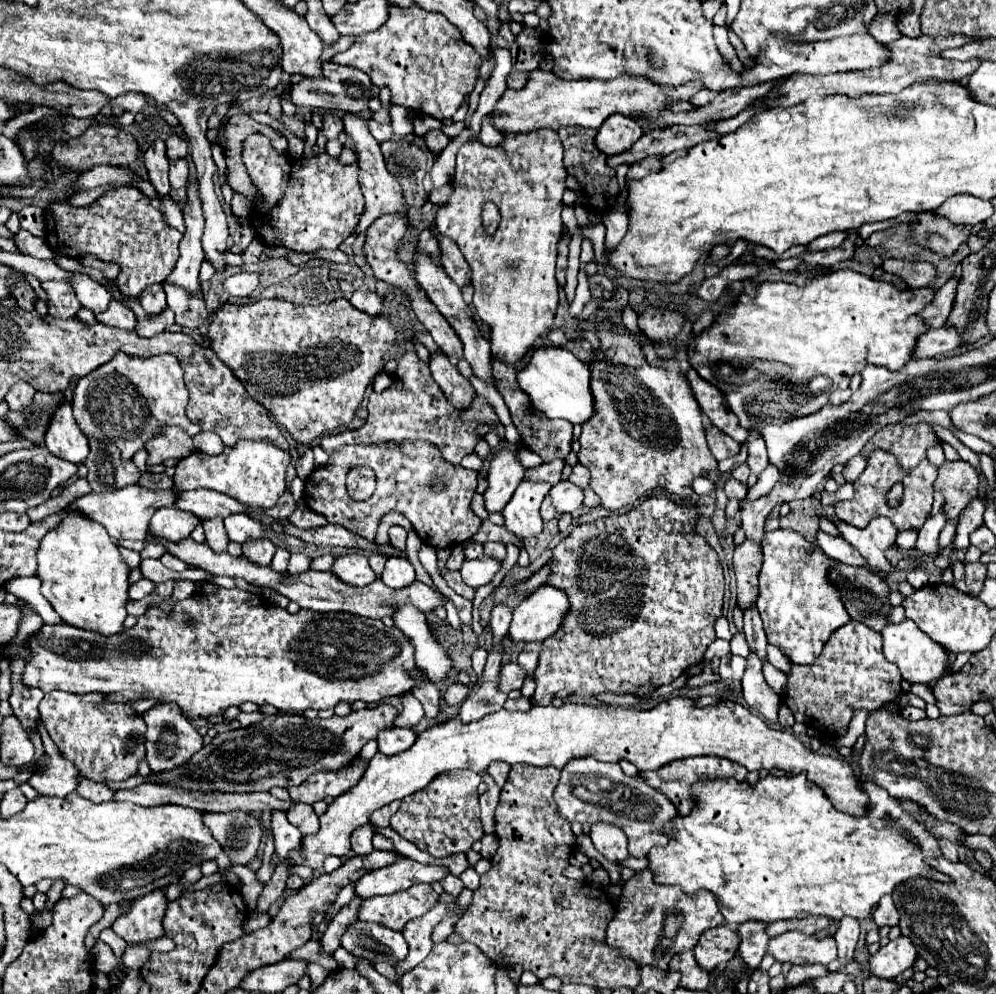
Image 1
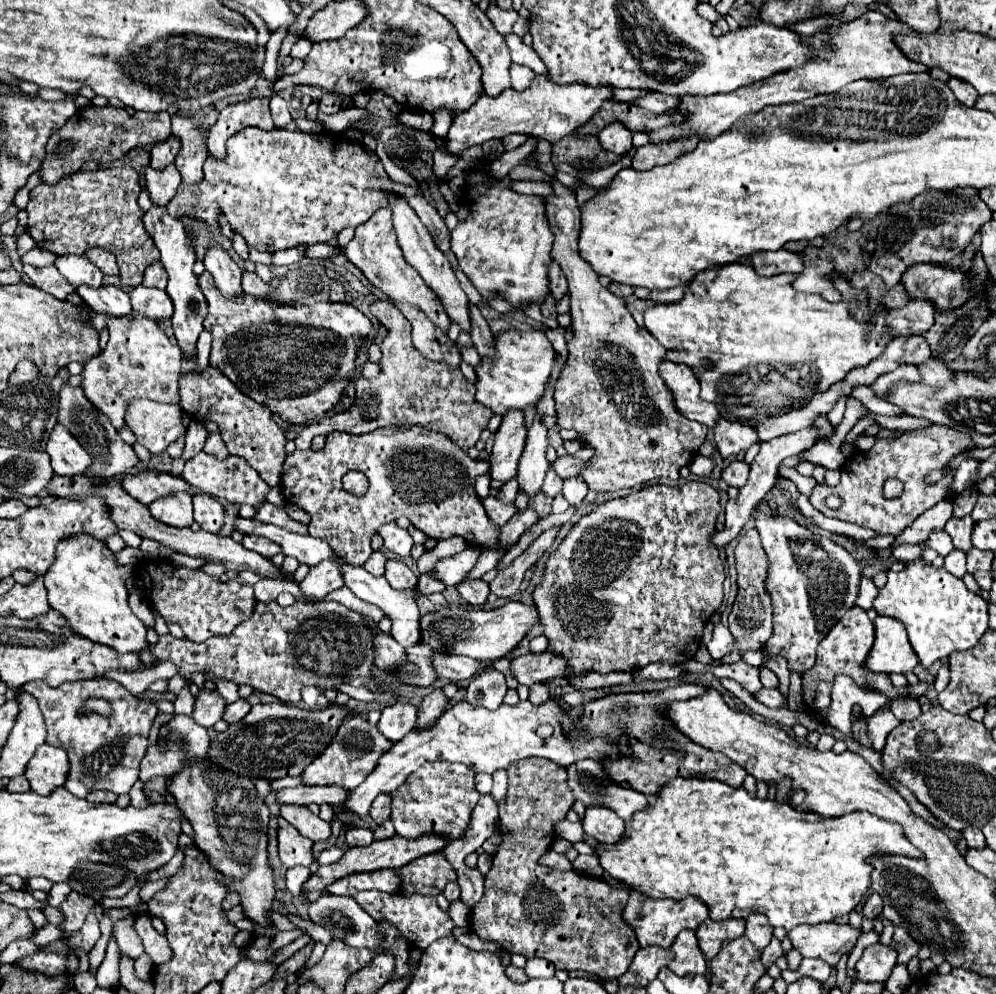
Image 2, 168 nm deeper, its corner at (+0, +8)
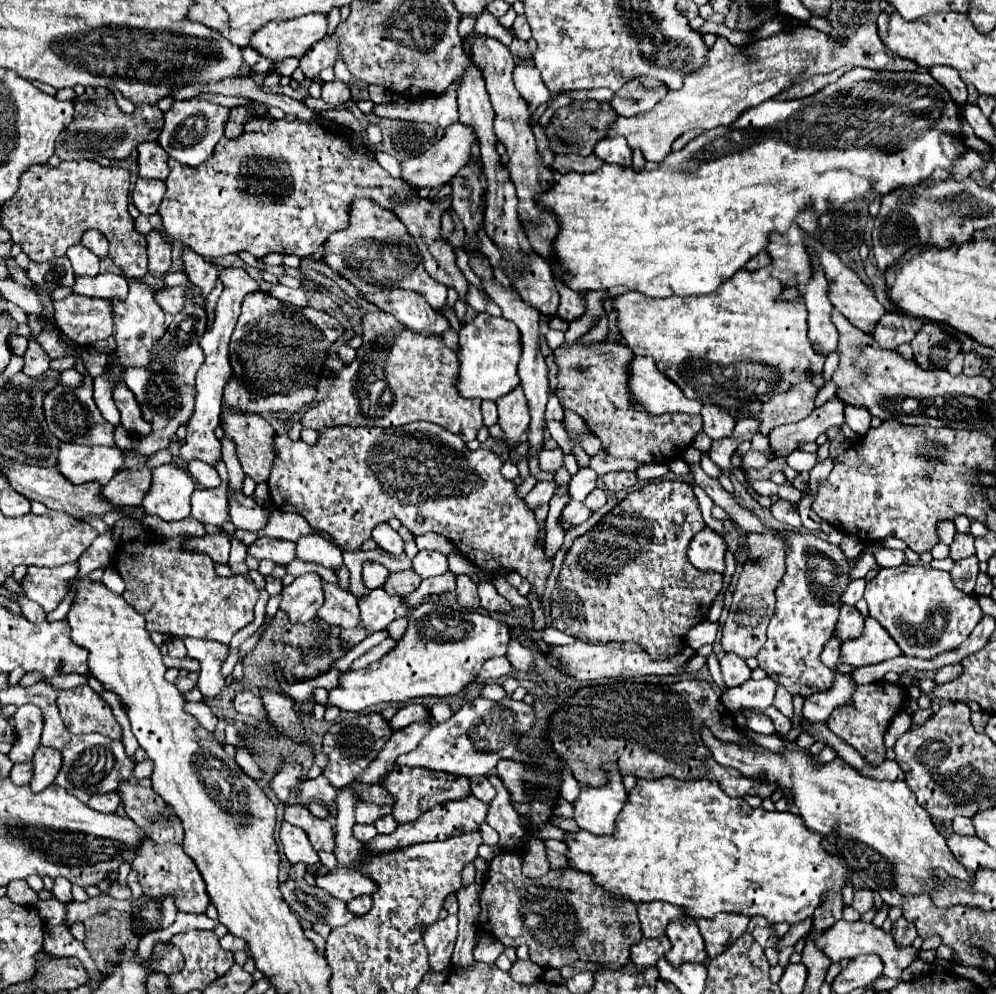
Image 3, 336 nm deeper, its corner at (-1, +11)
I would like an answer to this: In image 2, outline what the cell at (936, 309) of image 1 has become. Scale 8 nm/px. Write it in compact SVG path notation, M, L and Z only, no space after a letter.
M909 301L905 307L889 311L885 317L885 325L893 339L903 335L923 335L933 325L933 317L933 303Z

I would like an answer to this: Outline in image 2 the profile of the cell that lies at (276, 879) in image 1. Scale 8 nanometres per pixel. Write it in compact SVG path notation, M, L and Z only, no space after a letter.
M279 817L279 857L285 867L311 867L313 863L313 841L305 839L283 817Z

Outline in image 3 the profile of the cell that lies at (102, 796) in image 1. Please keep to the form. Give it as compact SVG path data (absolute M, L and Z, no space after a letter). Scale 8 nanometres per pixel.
M108 792L108 794L96 794L90 798L88 806L98 810L98 812L116 812L116 806L120 802L118 792Z

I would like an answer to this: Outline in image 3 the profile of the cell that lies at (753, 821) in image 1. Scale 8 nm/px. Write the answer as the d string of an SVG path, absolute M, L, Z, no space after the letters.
M664 776L664 778L656 778L656 780L638 780L636 786L630 790L628 794L630 804L626 808L622 808L622 812L618 814L616 820L616 832L610 836L594 836L590 832L568 832L566 836L566 844L570 848L570 852L566 854L570 858L570 868L580 870L580 872L588 872L592 876L596 876L596 884L600 884L604 890L610 890L614 896L618 896L618 900L632 900L632 902L654 902L654 900L664 900L670 904L676 904L680 908L686 908L688 916L692 918L714 918L718 912L734 912L734 914L744 914L744 916L764 916L768 922L788 922L788 924L796 924L802 922L806 918L814 916L814 910L824 902L824 894L826 892L836 892L842 894L844 886L852 880L852 868L848 866L848 862L844 860L844 856L840 852L828 852L822 846L822 840L828 840L832 846L836 846L838 842L838 830L834 828L828 834L820 834L810 830L804 820L800 820L800 816L792 814L792 812L768 812L764 808L752 808L748 806L748 802L744 798L730 798L728 794L722 792L722 788L714 782L714 780L676 780L672 776Z

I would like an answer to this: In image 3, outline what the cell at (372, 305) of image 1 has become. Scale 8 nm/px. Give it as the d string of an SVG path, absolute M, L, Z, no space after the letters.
M368 312L364 316L364 344L358 348L358 358L336 372L336 380L332 382L332 390L324 400L320 400L316 406L312 406L300 420L302 428L312 430L324 430L332 426L378 426L378 428L396 428L408 422L416 420L428 420L436 422L448 432L460 436L464 442L476 440L478 430L484 426L482 422L482 400L468 400L460 396L456 388L456 376L458 376L458 356L448 350L442 342L442 338L416 338L408 328L404 328L392 314L386 312Z

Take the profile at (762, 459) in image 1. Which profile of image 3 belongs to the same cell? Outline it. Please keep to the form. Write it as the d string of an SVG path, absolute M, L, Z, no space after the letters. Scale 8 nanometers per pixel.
M704 406L702 408L702 420L704 420L704 432L712 440L722 440L732 434L732 428L736 426L736 418L728 412L716 408L716 406Z

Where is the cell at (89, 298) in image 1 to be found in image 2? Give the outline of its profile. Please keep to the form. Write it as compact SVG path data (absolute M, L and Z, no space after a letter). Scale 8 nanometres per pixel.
M63 255L63 257L57 257L55 267L63 273L63 277L73 287L79 287L79 285L101 287L103 285L103 273L85 255Z

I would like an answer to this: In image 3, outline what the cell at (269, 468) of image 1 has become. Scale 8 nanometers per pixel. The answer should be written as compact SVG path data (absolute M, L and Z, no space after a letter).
M202 460L188 462L186 470L204 488L216 488L216 486L220 486L220 476L218 476L216 468L210 466L210 464L204 464Z

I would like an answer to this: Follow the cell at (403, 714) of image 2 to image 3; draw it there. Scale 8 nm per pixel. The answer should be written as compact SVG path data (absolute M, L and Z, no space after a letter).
M408 704L408 706L400 708L400 710L394 714L394 718L390 720L390 728L392 728L392 730L406 728L406 726L412 724L412 722L424 720L424 716L426 716L426 708L424 708L422 704Z

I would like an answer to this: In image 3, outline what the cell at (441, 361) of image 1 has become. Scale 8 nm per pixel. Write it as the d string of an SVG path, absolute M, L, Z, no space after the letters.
M394 288L366 294L366 298L378 304L382 312L396 316L398 322L402 322L416 336L442 336L442 332L450 328L448 320L440 312L432 310L418 292Z

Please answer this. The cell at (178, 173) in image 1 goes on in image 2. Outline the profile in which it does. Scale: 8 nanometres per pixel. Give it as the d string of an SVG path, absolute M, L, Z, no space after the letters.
M169 165L163 171L155 171L155 169L149 167L145 171L145 177L147 177L145 179L145 189L147 189L153 205L167 205L173 199L175 191L181 183L181 175L173 165Z

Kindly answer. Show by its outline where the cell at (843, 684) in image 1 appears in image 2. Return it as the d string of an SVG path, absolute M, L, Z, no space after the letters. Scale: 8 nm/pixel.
M851 607L851 611L847 611L843 615L843 619L839 619L839 623L835 623L835 627L827 633L827 639L823 639L823 643L817 649L815 667L807 675L803 675L803 699L805 699L805 705L813 713L819 713L823 707L827 707L827 703L831 703L829 693L831 693L831 683L833 683L835 673L845 673L845 675L853 677L863 689L879 691L879 693L887 695L889 699L898 696L908 696L908 688L893 687L887 673L863 671L863 659L867 657L867 651L871 649L873 639L875 639L873 623L867 617L867 613L863 609L859 609L859 607Z

